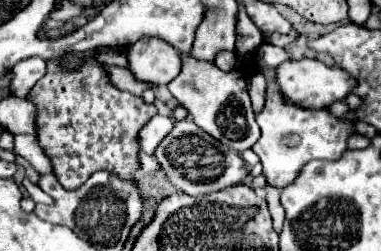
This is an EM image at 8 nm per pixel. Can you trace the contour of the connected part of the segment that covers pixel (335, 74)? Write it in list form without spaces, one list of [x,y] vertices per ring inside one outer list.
[[[310,58],[284,62],[282,66],[276,68],[276,80],[278,80],[284,96],[294,100],[302,108],[324,108],[324,106],[330,106],[332,102],[346,98],[352,92],[352,88],[356,86],[356,80],[352,80],[352,76],[348,76],[348,72],[344,72],[342,68],[326,66],[324,62],[310,60]]]

